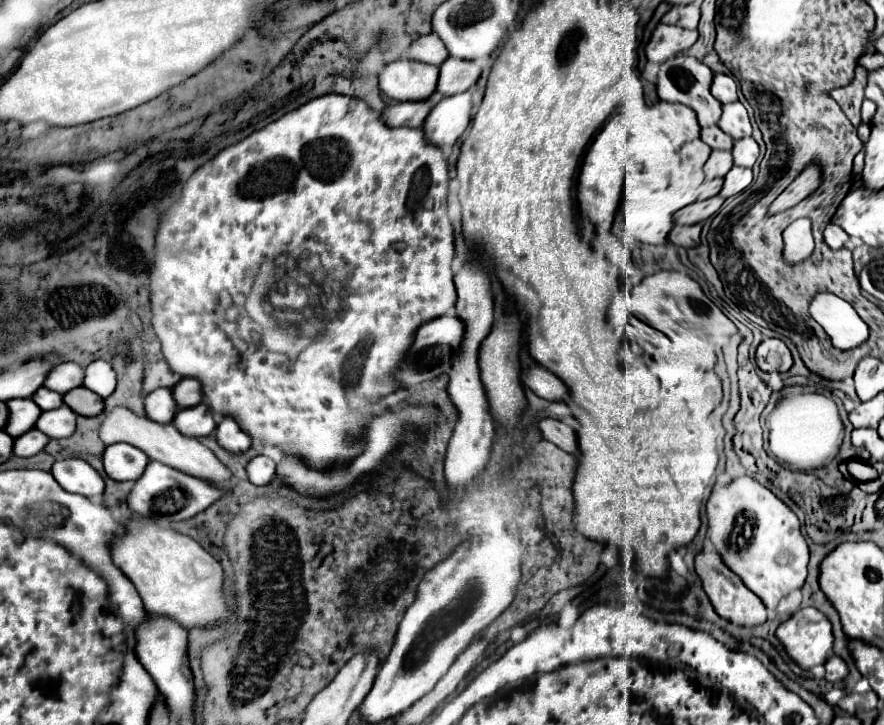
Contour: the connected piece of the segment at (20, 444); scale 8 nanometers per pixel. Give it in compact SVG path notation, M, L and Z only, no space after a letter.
M30 429L28 433L20 435L18 439L14 439L14 455L18 457L32 457L36 453L40 453L48 443L48 437L38 431L38 429Z

